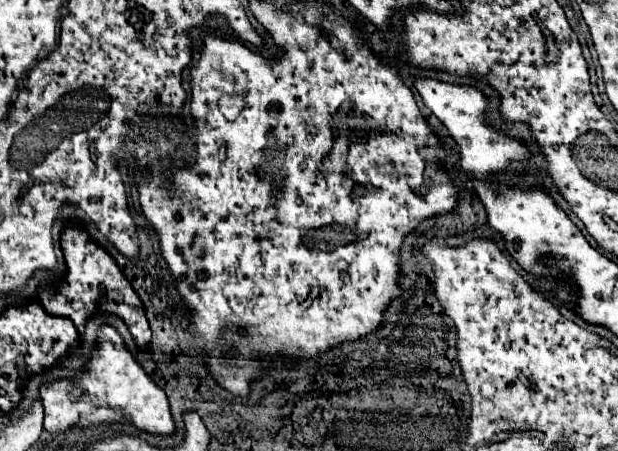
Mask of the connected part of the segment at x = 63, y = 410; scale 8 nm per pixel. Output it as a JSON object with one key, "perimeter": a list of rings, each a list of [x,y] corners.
{"perimeter":[[[102,327],[98,331],[96,349],[88,363],[86,373],[76,381],[56,381],[40,387],[44,403],[44,431],[66,433],[78,427],[102,427],[102,425],[132,425],[138,431],[150,435],[172,435],[176,431],[168,399],[160,387],[144,373],[124,345],[124,339],[112,329]]]}

